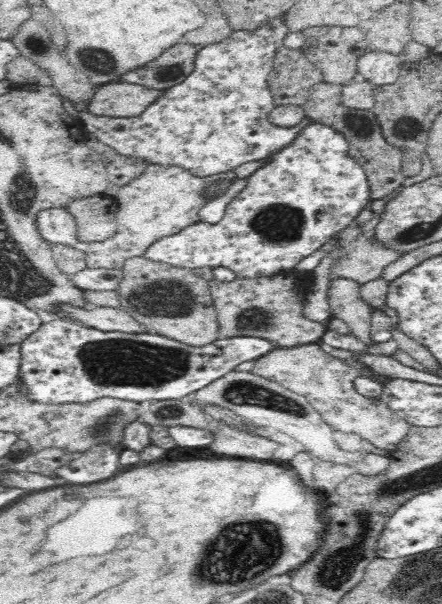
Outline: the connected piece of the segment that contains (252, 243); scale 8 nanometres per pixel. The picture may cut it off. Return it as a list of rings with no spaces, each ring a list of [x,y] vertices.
[[[312,122],[288,147],[272,154],[264,167],[247,177],[246,188],[233,197],[219,223],[198,222],[186,226],[180,233],[155,241],[146,248],[145,256],[187,270],[226,267],[244,278],[267,278],[292,271],[305,257],[348,227],[371,202],[365,171],[358,158],[348,155],[350,149],[344,134],[330,125]]]

